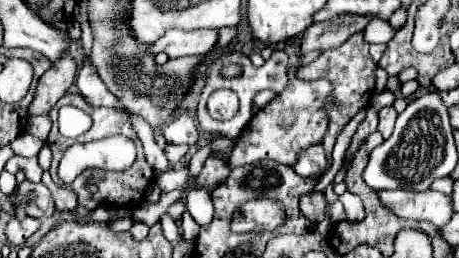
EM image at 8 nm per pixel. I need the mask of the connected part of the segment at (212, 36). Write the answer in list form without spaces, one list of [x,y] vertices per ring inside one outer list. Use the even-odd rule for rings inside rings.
[[[172,29],[164,37],[160,37],[156,43],[152,43],[148,51],[156,55],[164,49],[168,57],[184,57],[184,55],[210,53],[216,47],[216,43],[218,43],[216,29],[198,29],[198,31]]]

